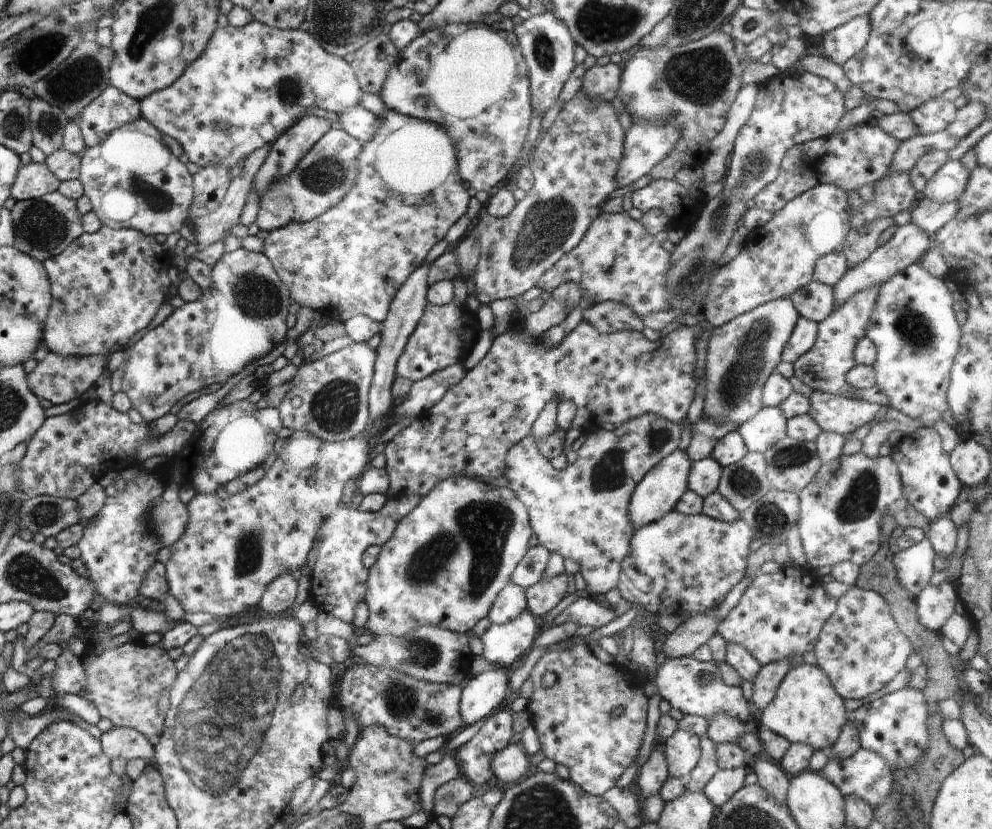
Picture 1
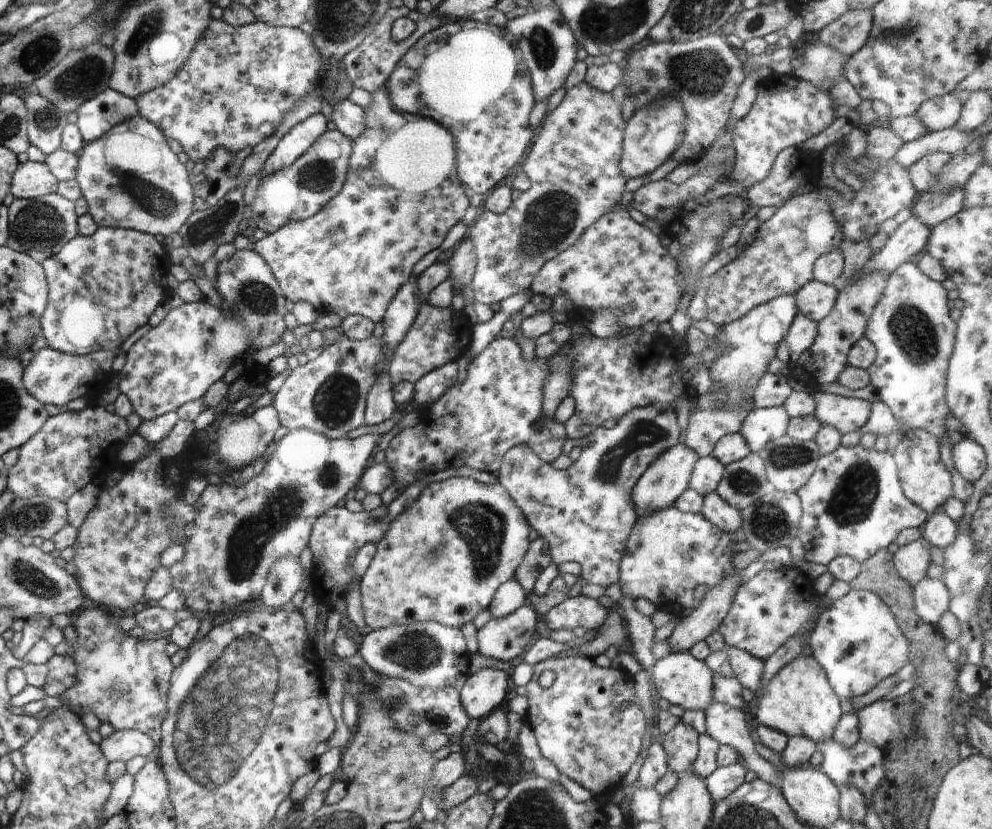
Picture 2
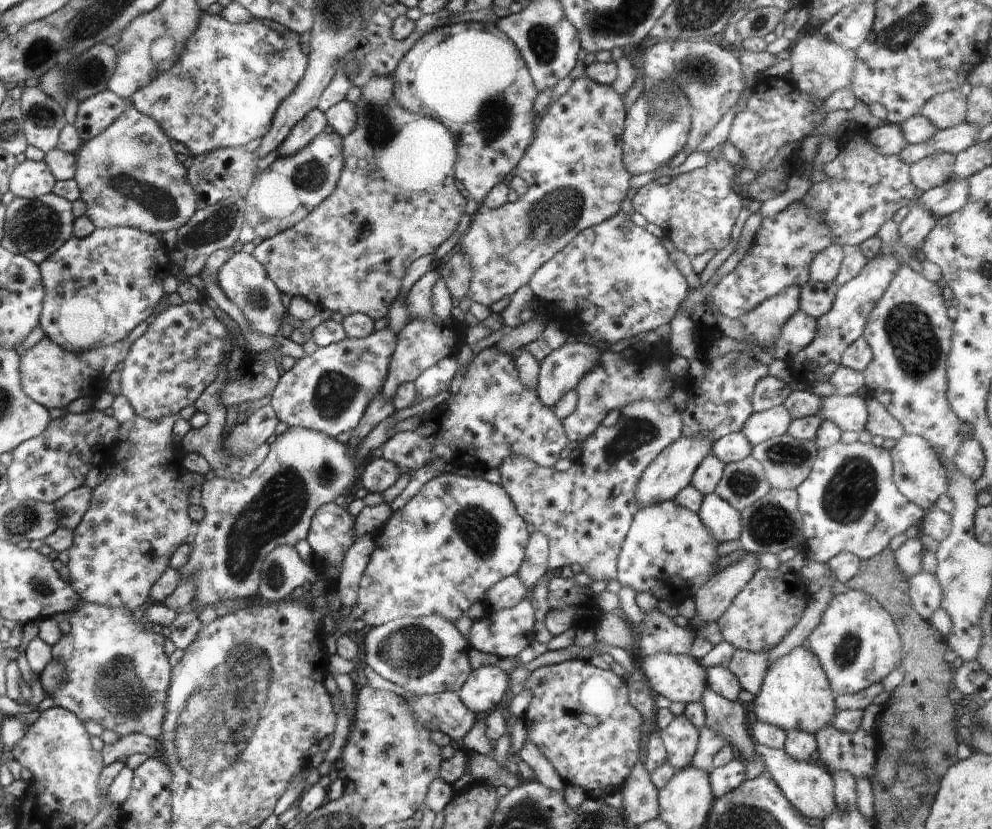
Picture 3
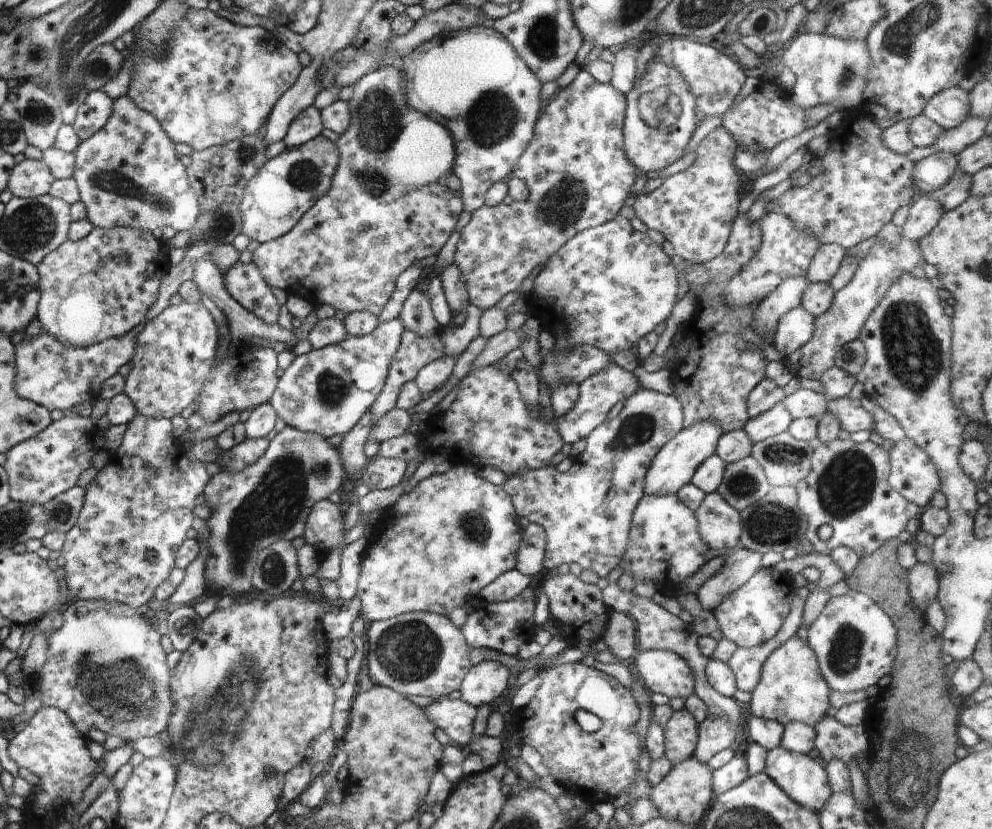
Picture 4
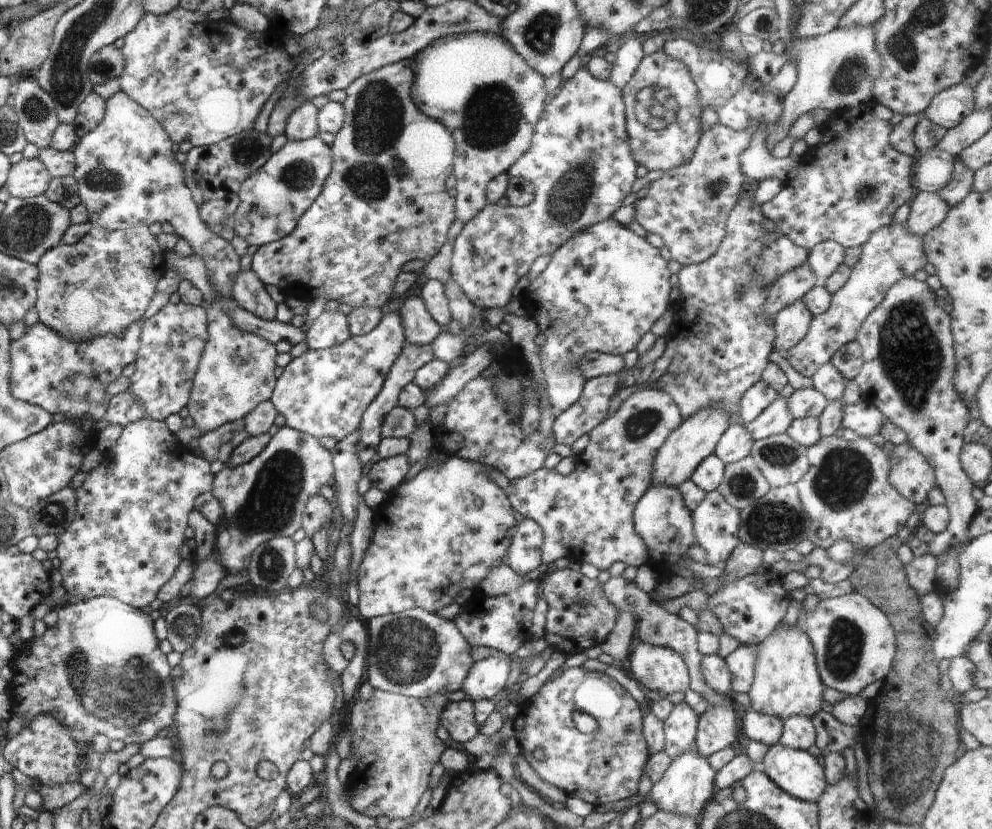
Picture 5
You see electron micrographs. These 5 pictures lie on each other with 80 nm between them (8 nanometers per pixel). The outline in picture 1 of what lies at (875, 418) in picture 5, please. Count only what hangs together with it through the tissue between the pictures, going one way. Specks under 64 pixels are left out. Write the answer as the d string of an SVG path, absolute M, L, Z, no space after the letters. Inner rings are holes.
M817 391L812 392L809 400L809 414L821 431L844 437L869 424L882 408L880 404Z

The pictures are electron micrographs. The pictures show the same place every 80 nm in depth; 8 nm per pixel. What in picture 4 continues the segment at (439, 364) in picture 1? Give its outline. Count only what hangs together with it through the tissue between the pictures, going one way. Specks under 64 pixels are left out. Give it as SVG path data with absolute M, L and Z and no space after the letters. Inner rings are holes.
M405 329L398 350L390 361L384 386L368 410L373 414L373 419L375 422L381 416L384 416L384 414L386 414L389 410L396 407L400 389L408 381L412 381L417 375L417 372L422 370L423 366L426 366L445 355L445 346L440 333L441 332L438 332L434 333L433 335L423 337L422 335L416 334L413 330Z

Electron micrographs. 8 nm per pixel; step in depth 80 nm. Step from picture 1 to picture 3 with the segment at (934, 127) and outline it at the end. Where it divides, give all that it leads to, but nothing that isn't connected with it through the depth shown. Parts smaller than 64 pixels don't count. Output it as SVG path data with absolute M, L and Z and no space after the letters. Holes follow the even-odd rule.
M960 90L946 91L929 98L921 115L937 129L947 129L965 122L967 97Z

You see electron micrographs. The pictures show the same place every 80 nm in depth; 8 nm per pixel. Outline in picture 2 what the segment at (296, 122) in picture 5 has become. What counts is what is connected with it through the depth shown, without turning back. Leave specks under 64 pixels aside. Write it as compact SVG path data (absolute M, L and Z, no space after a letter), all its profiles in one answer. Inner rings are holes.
M319 113L296 124L278 142L276 150L266 160L261 170L261 178L262 176L266 176L266 174L276 172L276 170L288 168L296 158L300 158L327 131L329 121L329 119L326 119L326 116Z

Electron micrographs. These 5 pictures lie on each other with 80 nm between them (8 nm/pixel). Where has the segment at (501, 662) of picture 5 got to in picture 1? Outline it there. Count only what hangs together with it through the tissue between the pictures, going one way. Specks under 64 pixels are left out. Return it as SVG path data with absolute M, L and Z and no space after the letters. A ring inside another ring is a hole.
M504 669L490 670L470 676L468 684L462 688L460 713L465 726L474 725L492 712L510 693L510 675Z

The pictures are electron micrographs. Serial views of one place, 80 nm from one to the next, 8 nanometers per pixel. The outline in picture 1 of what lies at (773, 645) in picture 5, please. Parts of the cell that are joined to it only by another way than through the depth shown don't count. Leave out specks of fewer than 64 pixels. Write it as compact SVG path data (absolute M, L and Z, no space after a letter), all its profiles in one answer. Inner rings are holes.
M801 663L792 666L782 683L776 688L774 700L762 710L761 728L780 734L789 743L802 742L812 746L814 751L829 751L842 732L849 715L844 707L844 700L838 696L826 674L814 664Z

